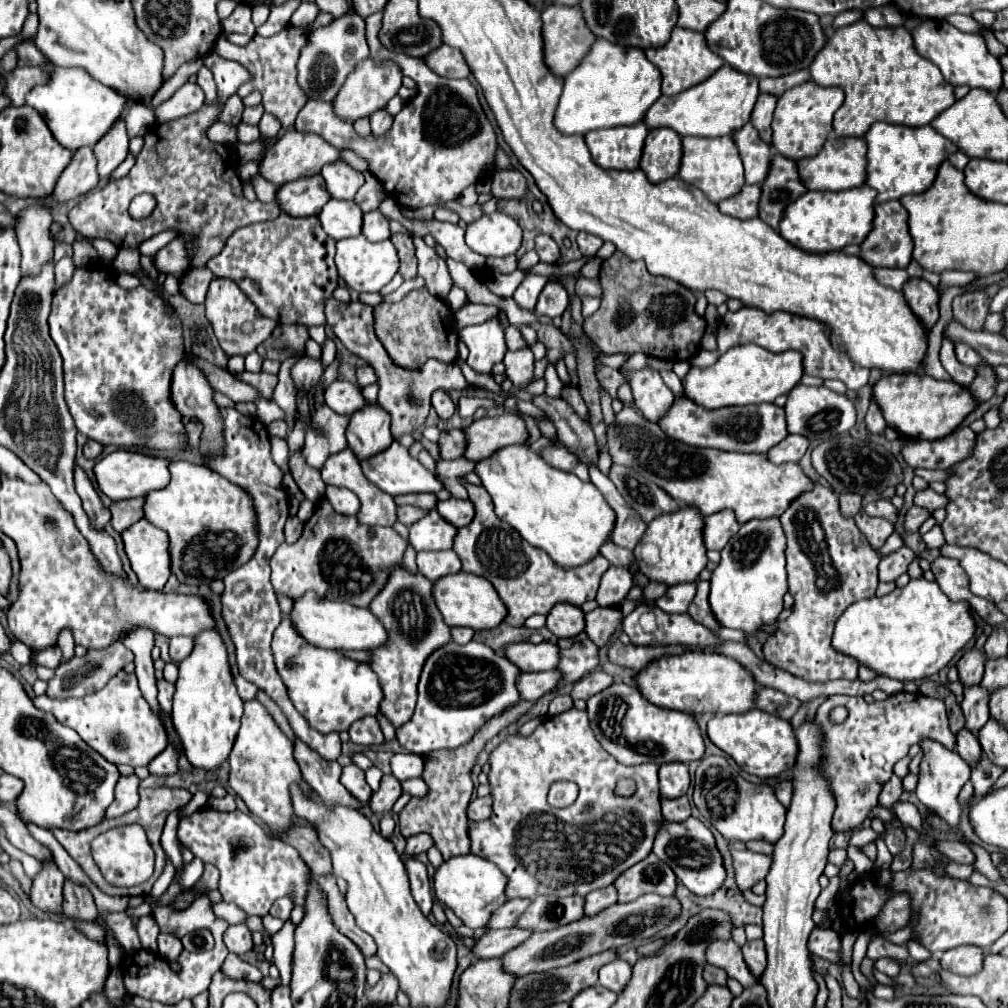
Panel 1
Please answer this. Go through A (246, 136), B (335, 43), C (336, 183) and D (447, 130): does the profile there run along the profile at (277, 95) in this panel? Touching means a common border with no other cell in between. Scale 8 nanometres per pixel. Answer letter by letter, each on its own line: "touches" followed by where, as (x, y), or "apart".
A: apart
B: touches (300, 55)
C: apart
D: touches (299, 112)

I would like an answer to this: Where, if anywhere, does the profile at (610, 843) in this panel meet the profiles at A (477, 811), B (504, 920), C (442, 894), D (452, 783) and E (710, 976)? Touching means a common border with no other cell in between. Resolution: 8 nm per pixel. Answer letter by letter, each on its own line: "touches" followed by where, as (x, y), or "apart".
A: touches (491, 812)
B: touches (521, 897)
C: touches (497, 867)
D: touches (468, 837)
E: apart

